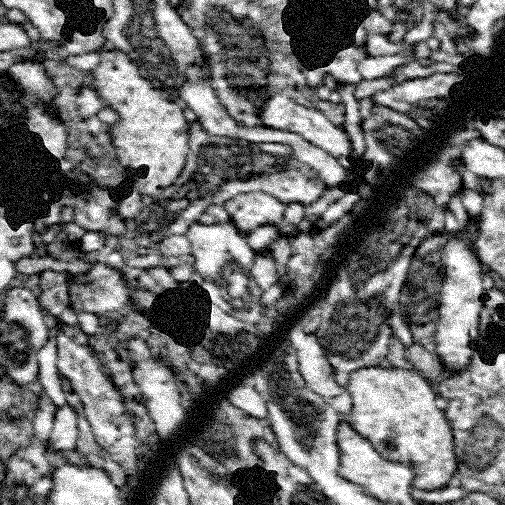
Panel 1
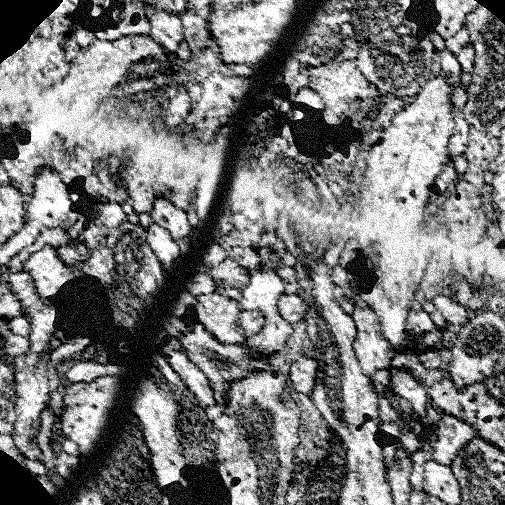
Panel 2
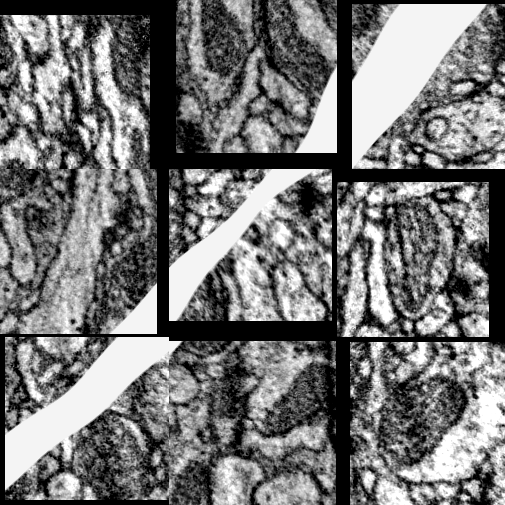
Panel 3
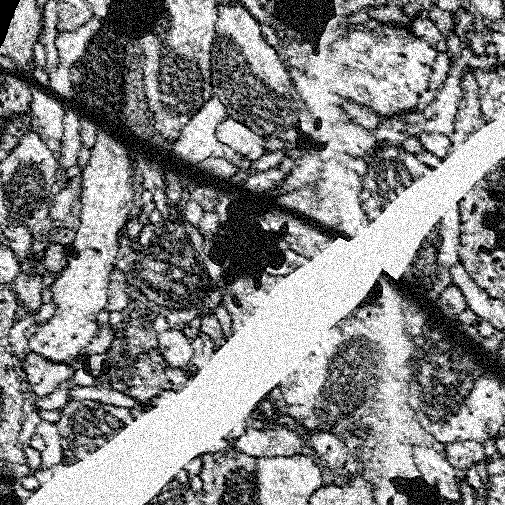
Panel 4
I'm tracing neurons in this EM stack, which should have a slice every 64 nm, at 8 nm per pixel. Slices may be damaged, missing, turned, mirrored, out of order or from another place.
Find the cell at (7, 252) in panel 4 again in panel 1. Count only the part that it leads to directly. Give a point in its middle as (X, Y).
(67, 430)

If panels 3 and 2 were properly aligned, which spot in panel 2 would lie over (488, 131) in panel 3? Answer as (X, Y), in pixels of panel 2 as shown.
(84, 401)

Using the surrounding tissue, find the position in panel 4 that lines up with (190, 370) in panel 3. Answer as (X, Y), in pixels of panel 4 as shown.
(181, 331)

